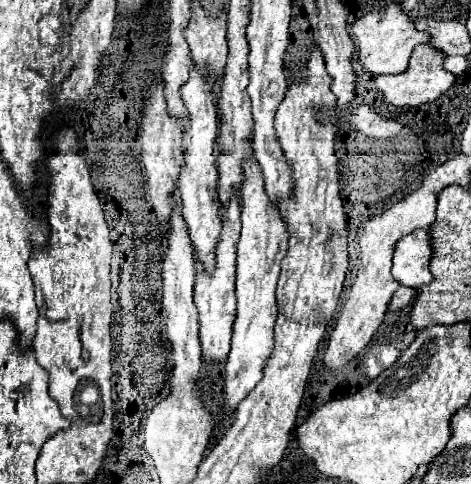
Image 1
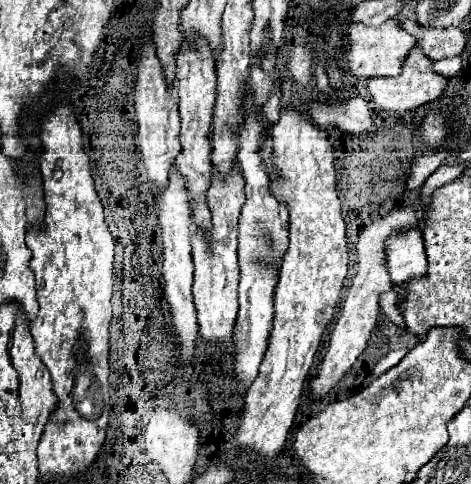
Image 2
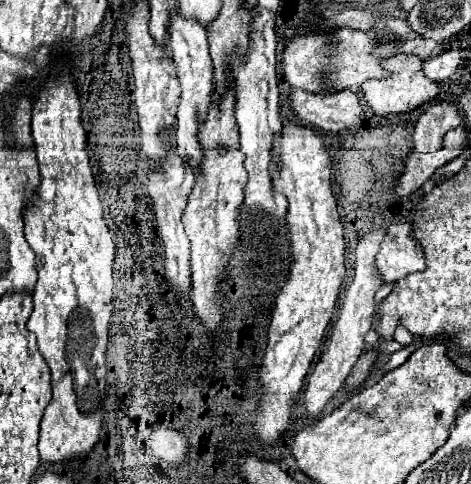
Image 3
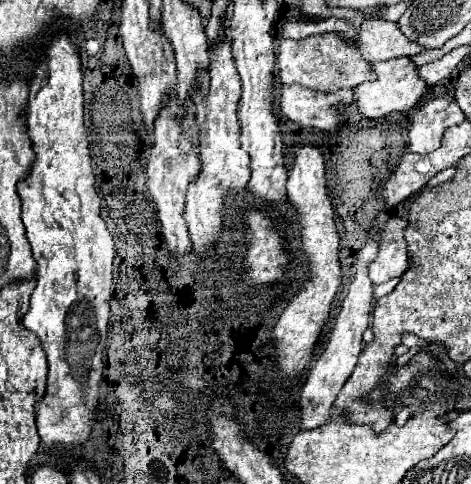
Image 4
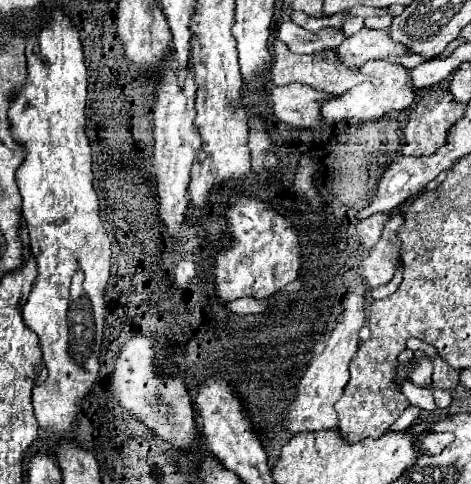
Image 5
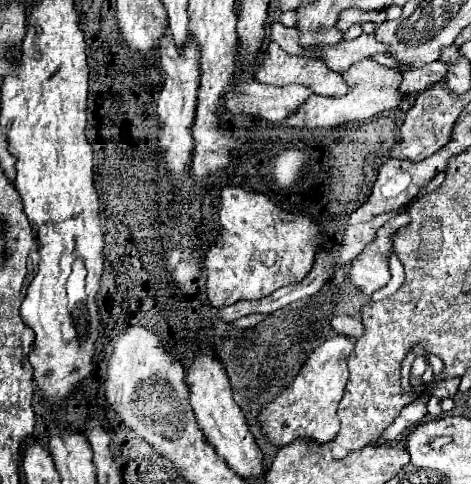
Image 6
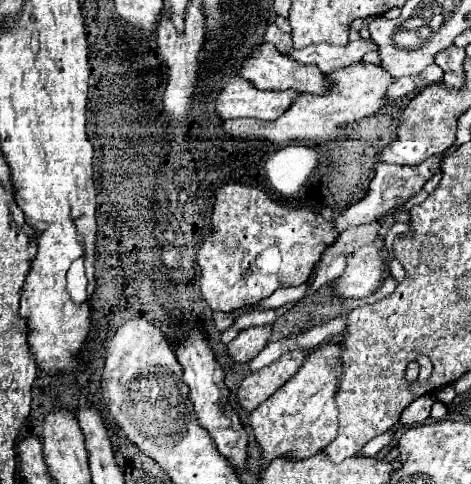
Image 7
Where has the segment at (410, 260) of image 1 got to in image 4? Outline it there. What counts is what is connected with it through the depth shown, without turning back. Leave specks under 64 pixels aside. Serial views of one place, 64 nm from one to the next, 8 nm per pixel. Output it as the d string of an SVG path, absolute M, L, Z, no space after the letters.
M392 216L386 222L386 226L380 234L378 254L368 266L370 280L374 286L388 282L394 276L402 276L410 268L410 258L406 254L406 240L402 236L406 224L408 222L400 216Z

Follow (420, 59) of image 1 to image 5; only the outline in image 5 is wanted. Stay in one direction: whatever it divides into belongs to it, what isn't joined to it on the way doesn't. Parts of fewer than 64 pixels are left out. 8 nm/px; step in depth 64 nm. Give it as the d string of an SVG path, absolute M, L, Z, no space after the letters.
M372 60L372 62L364 62L358 68L358 72L368 76L370 80L358 84L356 88L348 90L340 98L324 100L320 104L322 122L336 124L336 122L342 122L342 120L376 120L376 118L384 116L386 112L390 112L390 110L404 110L406 106L412 104L416 92L410 86L410 74L404 66L390 64L386 60Z

